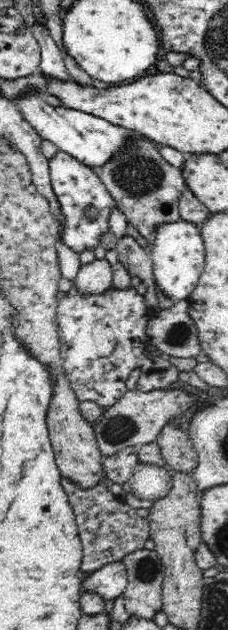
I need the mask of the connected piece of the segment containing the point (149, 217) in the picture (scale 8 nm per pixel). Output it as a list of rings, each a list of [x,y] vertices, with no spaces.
[[[134,139],[131,146],[124,148],[115,155],[115,157],[109,157],[109,161],[105,162],[105,165],[101,167],[91,167],[93,172],[99,176],[99,179],[107,191],[113,196],[115,200],[115,205],[127,218],[127,223],[136,227],[139,234],[145,237],[148,243],[154,243],[156,238],[156,229],[161,224],[173,223],[180,220],[178,201],[181,197],[182,191],[186,187],[186,183],[182,176],[181,168],[171,166],[159,153],[159,149],[154,142],[149,139],[145,140],[135,140]]]

